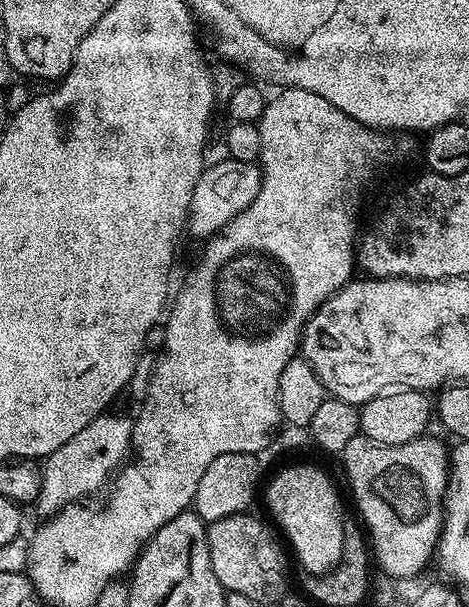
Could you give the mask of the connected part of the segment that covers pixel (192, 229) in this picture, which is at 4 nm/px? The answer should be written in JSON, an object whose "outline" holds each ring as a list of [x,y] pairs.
{"outline":[[[220,162],[218,166],[202,169],[199,180],[195,184],[195,192],[191,192],[189,215],[185,218],[187,234],[193,238],[208,240],[222,230],[239,212],[243,212],[259,196],[261,187],[261,167],[252,162]]]}

